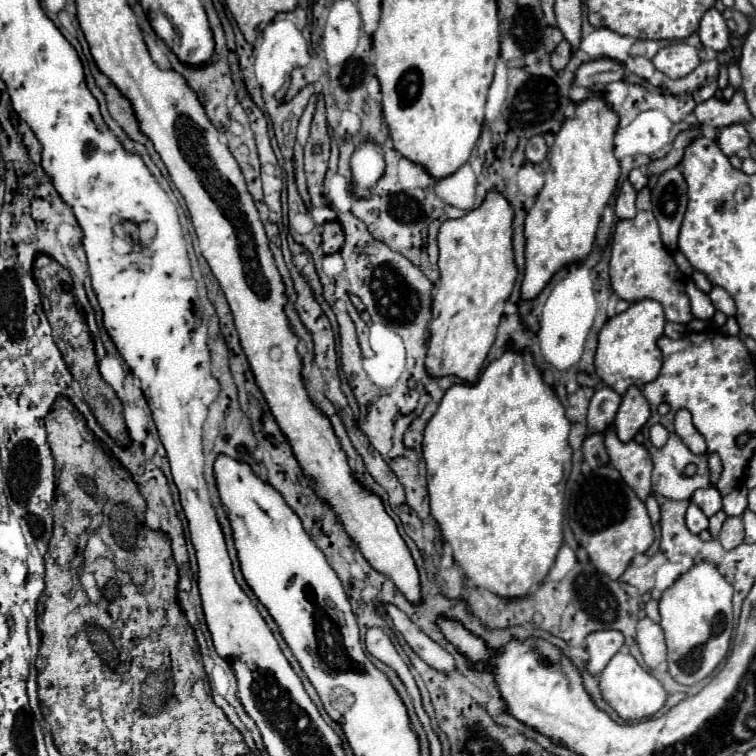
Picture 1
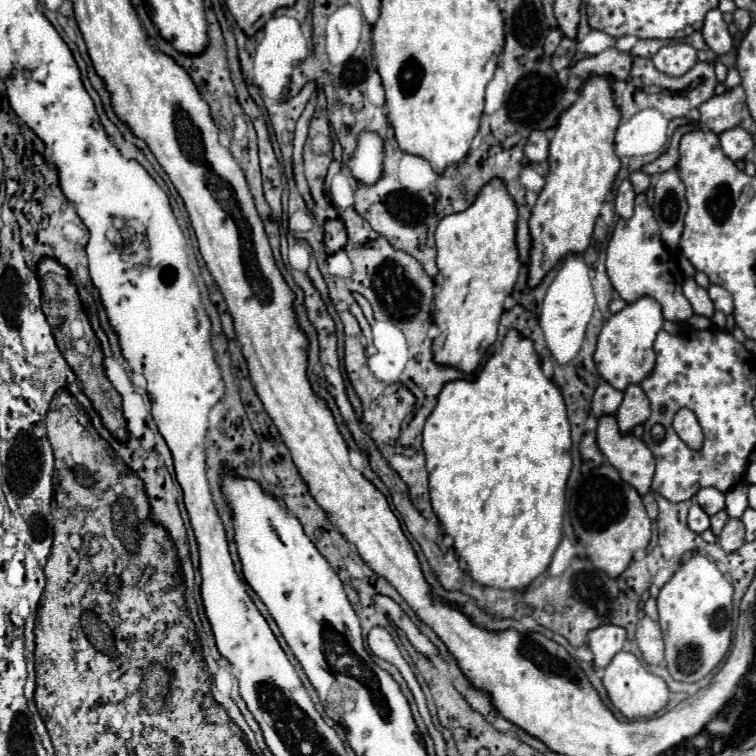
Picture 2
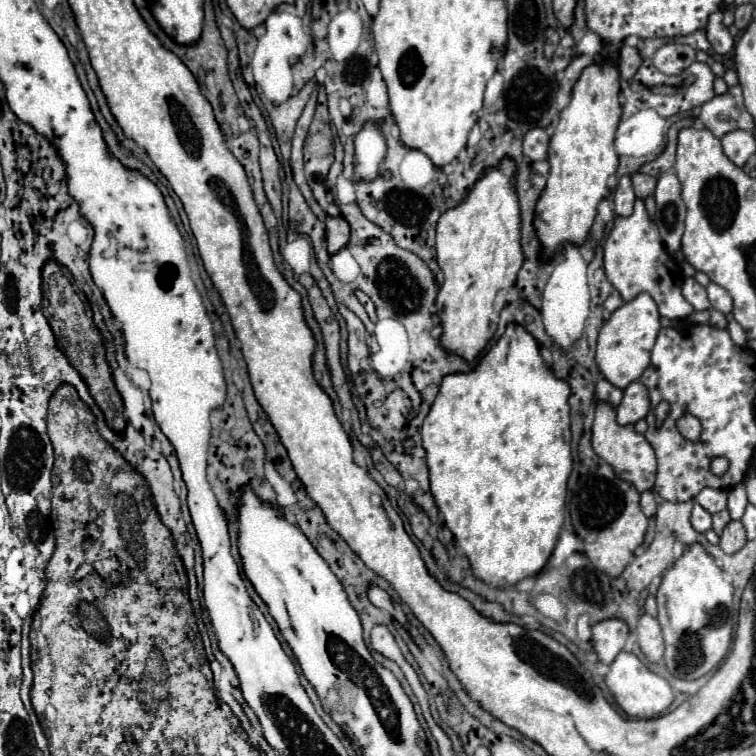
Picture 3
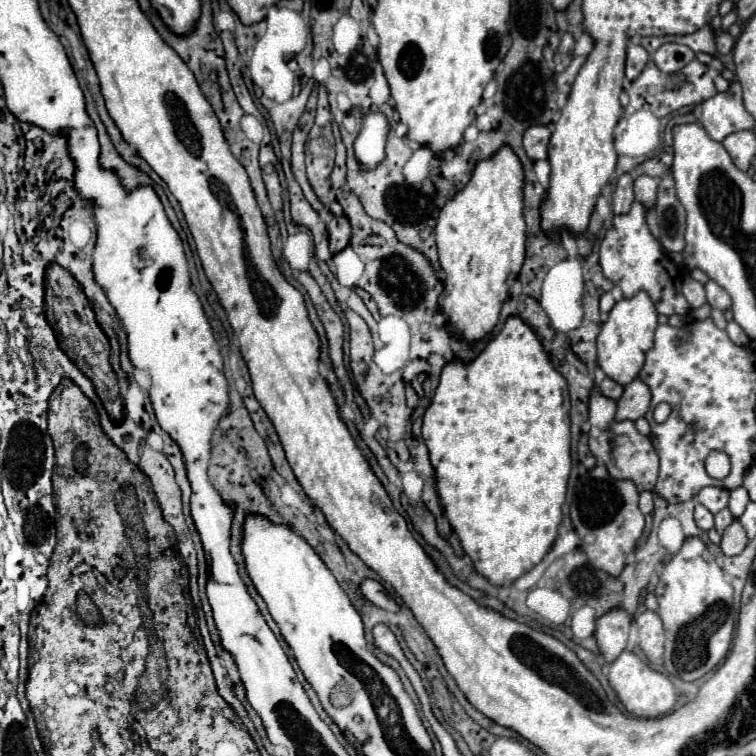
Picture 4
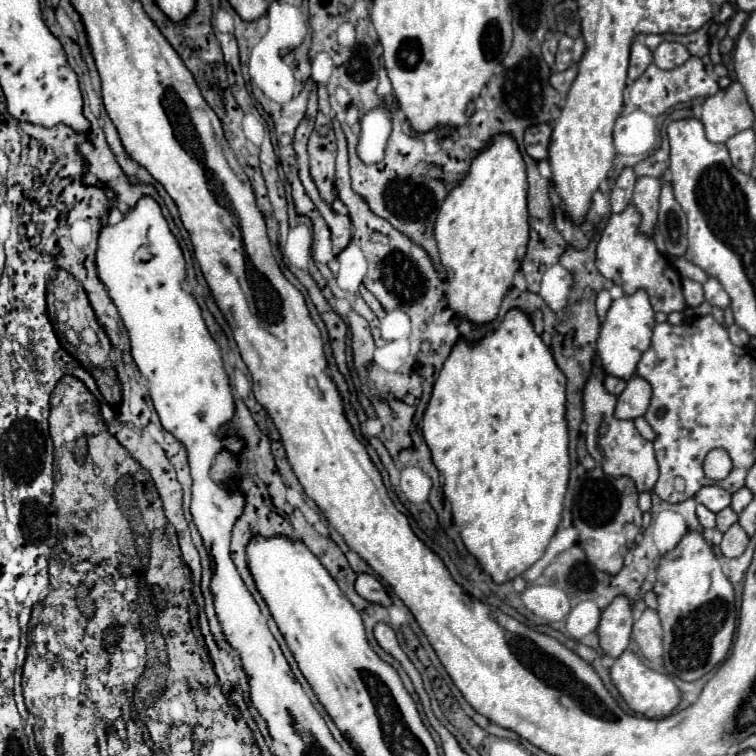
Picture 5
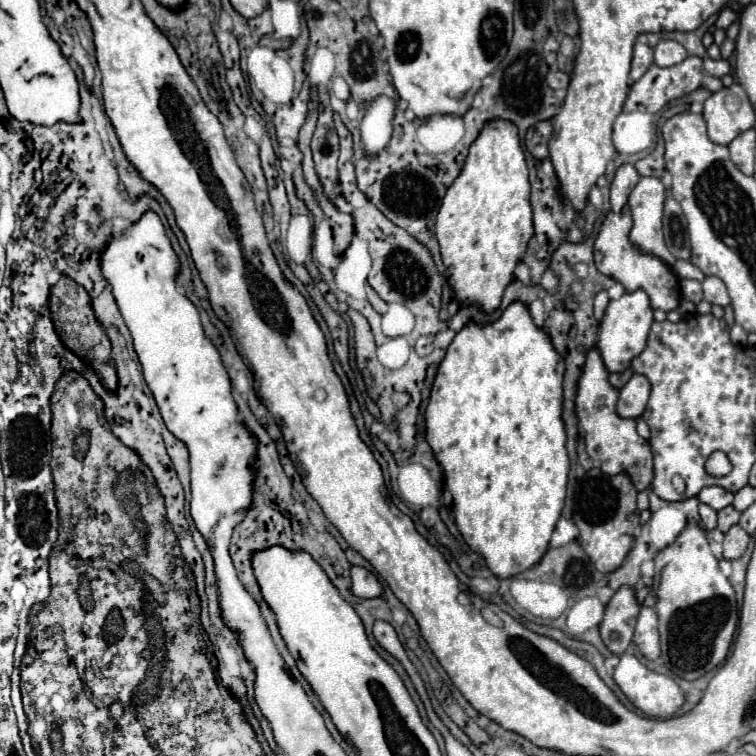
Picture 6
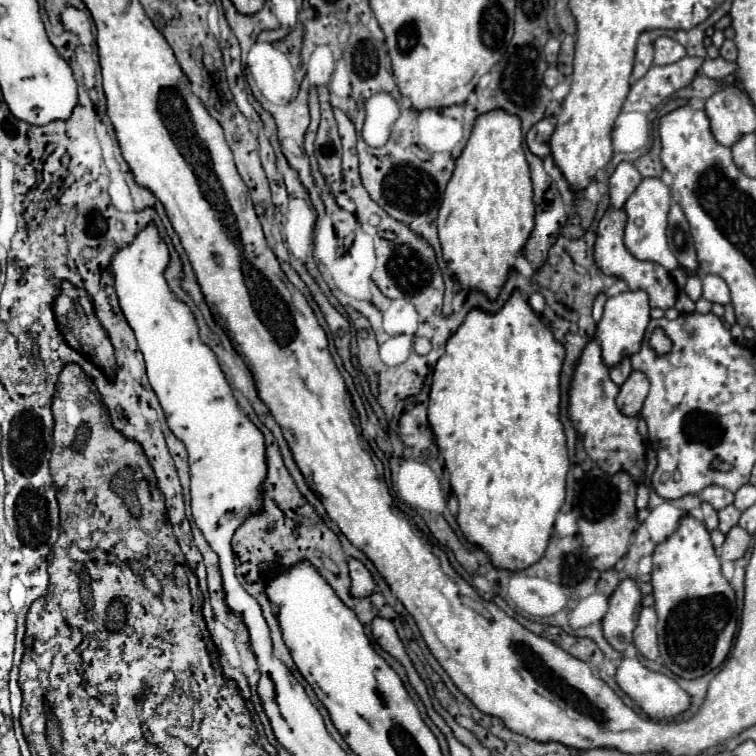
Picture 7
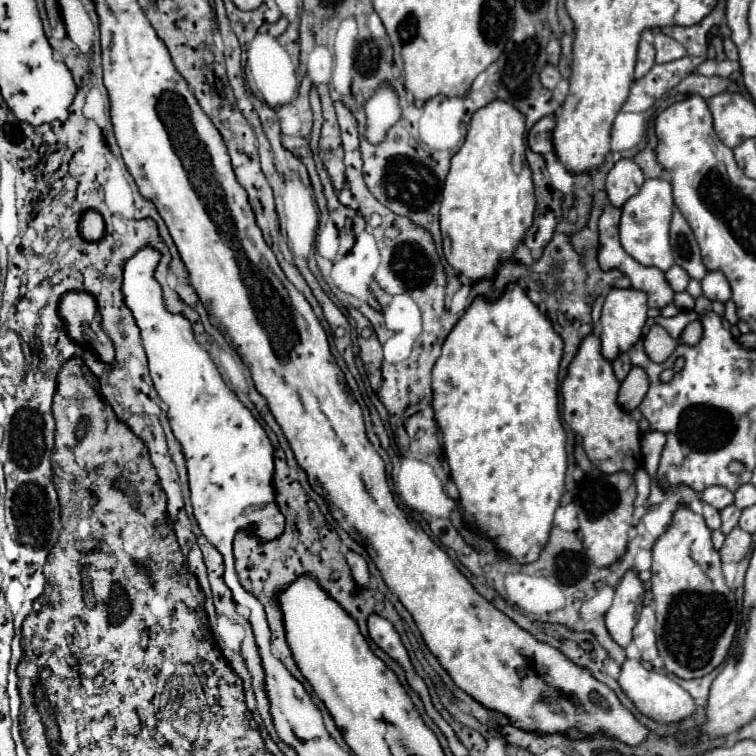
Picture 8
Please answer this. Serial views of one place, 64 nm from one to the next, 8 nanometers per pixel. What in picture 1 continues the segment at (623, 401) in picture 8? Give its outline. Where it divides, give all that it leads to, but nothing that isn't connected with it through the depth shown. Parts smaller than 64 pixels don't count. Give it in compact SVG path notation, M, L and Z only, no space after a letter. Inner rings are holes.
M636 386L628 388L628 392L622 396L622 404L614 418L618 438L622 442L632 440L634 434L646 424L648 418L650 418L650 404L644 398L642 390Z

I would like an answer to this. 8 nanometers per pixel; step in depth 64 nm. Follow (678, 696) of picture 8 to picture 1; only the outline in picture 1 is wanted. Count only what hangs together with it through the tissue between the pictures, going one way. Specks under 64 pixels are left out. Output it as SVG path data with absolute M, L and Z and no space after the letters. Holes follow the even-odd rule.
M618 652L608 666L600 674L600 690L604 700L618 712L620 718L624 720L640 720L654 716L666 702L668 692L664 690L662 682L656 680L650 672L646 672L632 654L628 652Z

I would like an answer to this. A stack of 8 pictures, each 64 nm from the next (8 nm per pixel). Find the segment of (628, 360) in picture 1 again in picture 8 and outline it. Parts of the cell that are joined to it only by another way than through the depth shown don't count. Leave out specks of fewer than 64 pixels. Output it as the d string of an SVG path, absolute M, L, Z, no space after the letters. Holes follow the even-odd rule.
M612 288L606 294L604 308L602 308L600 325L601 351L608 360L614 360L620 352L628 352L632 344L640 338L642 326L646 322L646 294L632 288Z

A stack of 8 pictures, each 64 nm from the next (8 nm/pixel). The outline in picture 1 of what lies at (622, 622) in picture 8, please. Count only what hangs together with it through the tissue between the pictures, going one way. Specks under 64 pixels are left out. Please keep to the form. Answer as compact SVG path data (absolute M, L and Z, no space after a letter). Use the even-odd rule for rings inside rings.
M600 630L586 636L586 650L590 654L588 658L588 672L600 674L610 658L622 648L624 634L616 630Z

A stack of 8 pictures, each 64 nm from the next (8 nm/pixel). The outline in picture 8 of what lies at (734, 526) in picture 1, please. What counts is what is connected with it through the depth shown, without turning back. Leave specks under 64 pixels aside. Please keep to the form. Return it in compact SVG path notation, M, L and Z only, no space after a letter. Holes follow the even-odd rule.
M734 528L726 540L724 546L720 548L720 558L722 562L740 562L742 558L748 556L752 548L752 538L748 532L744 532L742 528Z

